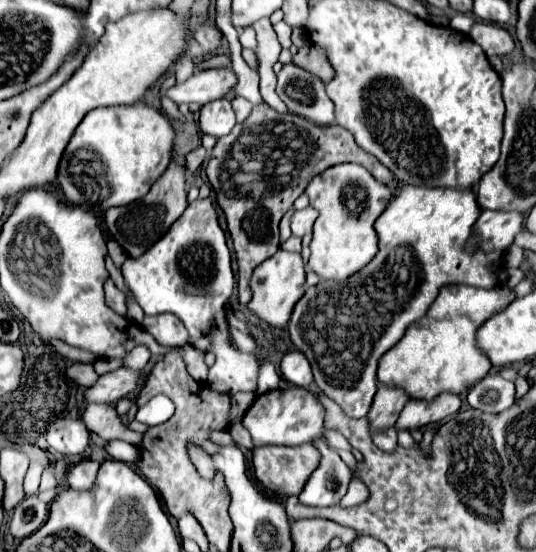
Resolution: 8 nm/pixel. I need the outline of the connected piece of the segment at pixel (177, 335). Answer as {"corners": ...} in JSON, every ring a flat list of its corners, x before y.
{"corners":[[154,315,154,317,144,317,142,329,150,333,162,347,180,347,186,345,186,329,182,321,176,315]]}

